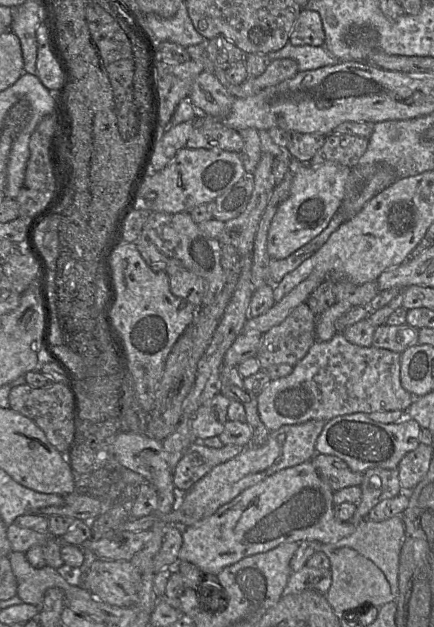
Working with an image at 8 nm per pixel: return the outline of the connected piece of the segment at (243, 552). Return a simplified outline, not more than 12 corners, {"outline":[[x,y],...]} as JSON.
{"outline":[[311,461],[182,528],[179,560],[220,573],[284,543],[357,523]]}

